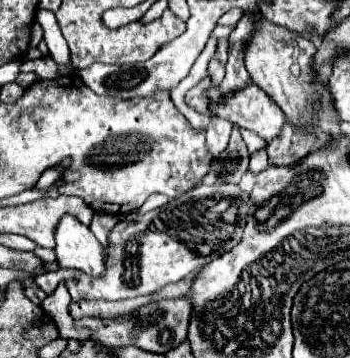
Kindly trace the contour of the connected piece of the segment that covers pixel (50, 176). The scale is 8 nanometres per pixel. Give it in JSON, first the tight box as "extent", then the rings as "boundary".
{"extent":[37,166,63,188],"boundary":[[[53,166],[53,170],[45,170],[37,182],[37,188],[49,188],[53,182],[59,180],[59,174],[63,174],[61,166]]]}

